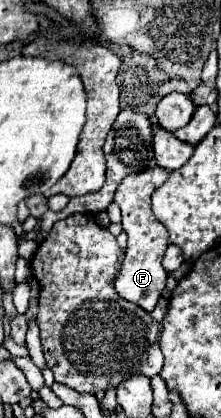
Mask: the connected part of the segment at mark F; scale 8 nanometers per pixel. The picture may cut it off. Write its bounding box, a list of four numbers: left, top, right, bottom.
[114,167,168,311]

